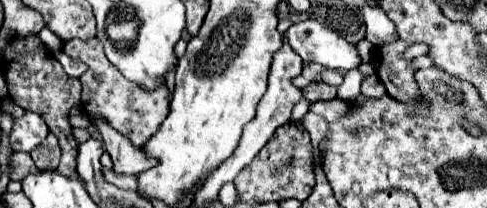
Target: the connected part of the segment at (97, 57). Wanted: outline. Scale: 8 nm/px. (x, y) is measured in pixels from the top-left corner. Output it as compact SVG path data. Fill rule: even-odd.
M71 39L65 43L63 51L69 57L75 57L83 61L89 69L81 75L83 85L83 107L89 113L103 115L113 129L117 129L121 135L125 135L135 147L143 147L151 135L161 127L163 119L169 113L169 99L167 99L167 85L159 87L157 91L143 91L135 83L127 83L127 79L109 63L109 59L103 53L103 45L97 39Z

